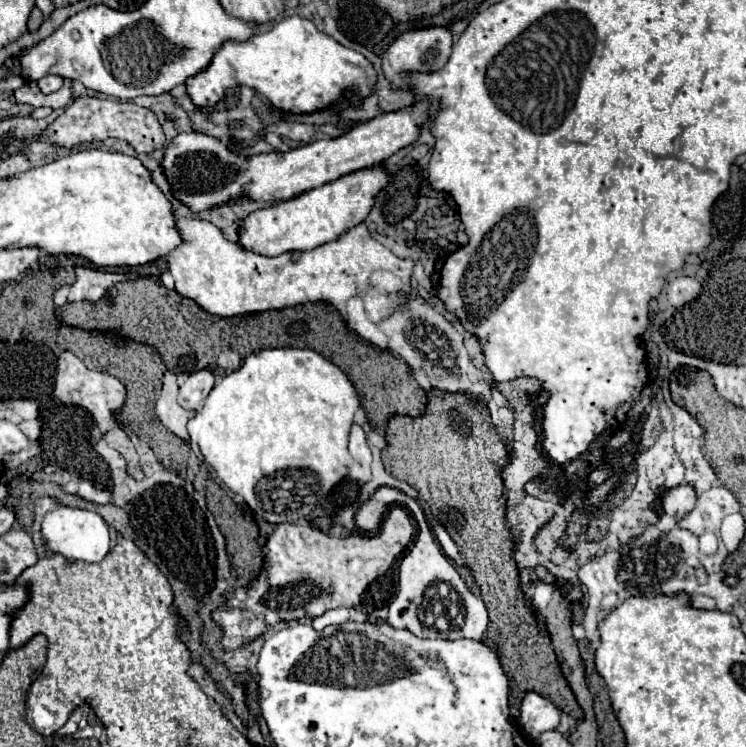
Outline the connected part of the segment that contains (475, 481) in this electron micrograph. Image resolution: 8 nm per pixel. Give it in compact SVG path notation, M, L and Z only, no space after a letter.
M428 390L428 404L422 416L410 418L410 416L392 416L388 420L386 428L386 448L382 450L382 462L388 474L396 476L398 480L404 480L412 488L418 490L418 494L430 504L432 510L446 508L446 520L440 520L440 524L448 530L456 546L460 548L460 554L466 560L466 566L470 568L476 584L480 586L482 600L488 608L490 624L484 632L482 642L496 650L500 664L504 668L504 674L510 680L510 704L518 706L524 698L524 692L534 690L540 692L544 698L552 700L560 710L572 714L574 718L580 718L580 706L568 688L568 682L564 680L560 672L560 664L556 660L556 654L550 644L550 636L536 620L536 614L532 608L524 602L524 592L520 588L520 576L516 562L512 560L512 540L510 530L506 522L506 506L504 506L504 494L502 494L502 470L510 462L508 448L498 438L494 424L490 422L488 412L480 412L470 398L464 392L446 392L446 390Z

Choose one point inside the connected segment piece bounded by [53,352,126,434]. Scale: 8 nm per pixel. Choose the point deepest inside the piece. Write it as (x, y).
(75, 385)

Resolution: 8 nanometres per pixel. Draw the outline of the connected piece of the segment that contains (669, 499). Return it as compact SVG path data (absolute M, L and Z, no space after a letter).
M676 486L668 490L662 498L662 508L668 516L672 516L676 522L680 522L696 504L696 492L692 486Z

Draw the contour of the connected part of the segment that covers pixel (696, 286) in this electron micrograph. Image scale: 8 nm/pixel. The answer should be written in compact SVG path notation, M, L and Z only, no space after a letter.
M674 276L668 282L668 302L676 308L682 308L700 294L700 288L700 282L692 276Z

